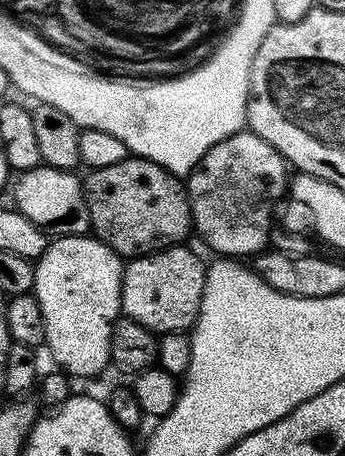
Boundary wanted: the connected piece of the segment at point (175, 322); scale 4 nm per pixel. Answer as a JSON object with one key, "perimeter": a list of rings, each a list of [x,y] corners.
{"perimeter":[[[182,244],[179,246],[168,246],[165,250],[156,250],[154,254],[145,254],[141,258],[135,258],[126,261],[123,266],[123,273],[121,276],[121,308],[124,317],[135,320],[139,324],[143,324],[146,328],[156,332],[158,335],[166,334],[167,332],[175,332],[176,330],[188,331],[197,322],[199,316],[199,308],[203,300],[203,288],[205,287],[205,271],[207,269],[206,263],[201,263],[201,258],[193,250],[188,250],[188,245]]]}

